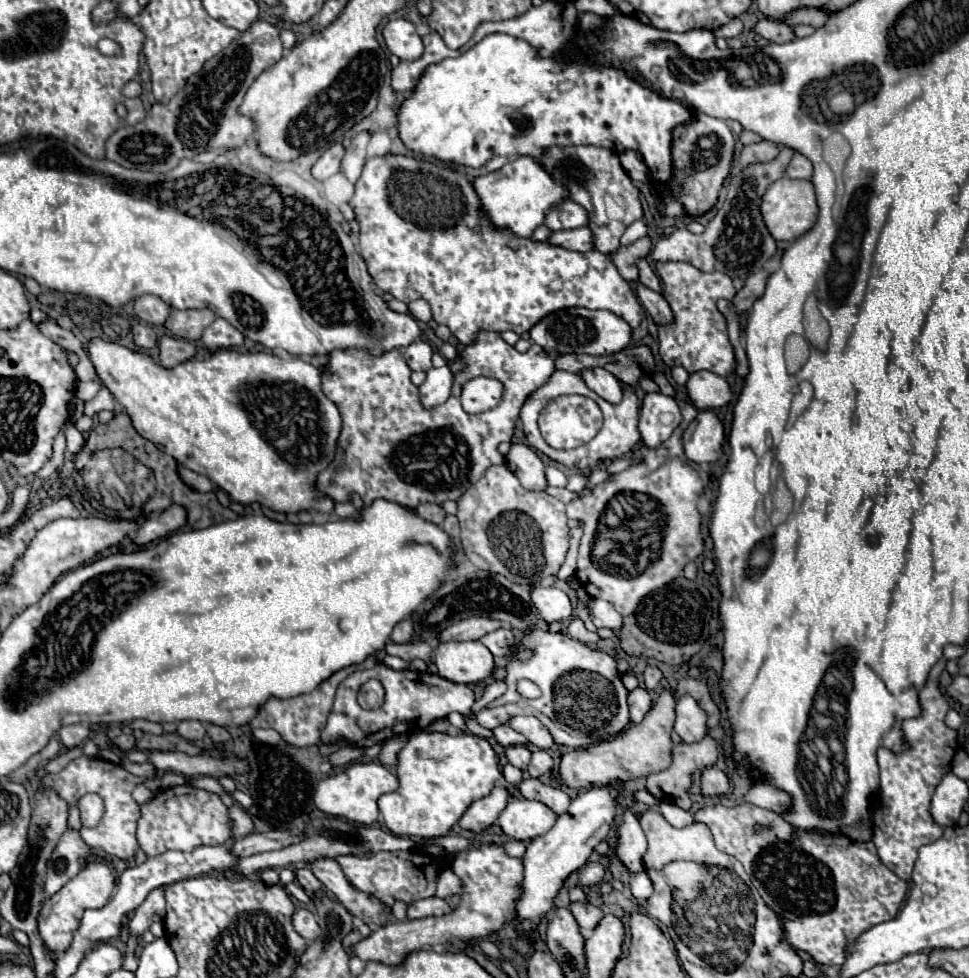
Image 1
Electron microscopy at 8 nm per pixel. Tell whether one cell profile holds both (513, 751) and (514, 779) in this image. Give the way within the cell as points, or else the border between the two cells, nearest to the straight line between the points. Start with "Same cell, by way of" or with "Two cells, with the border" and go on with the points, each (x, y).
Two cells, with the border (509, 763), (512, 764), (512, 766), (519, 768), (520, 770), (522, 770), (522, 772), (526, 774)

